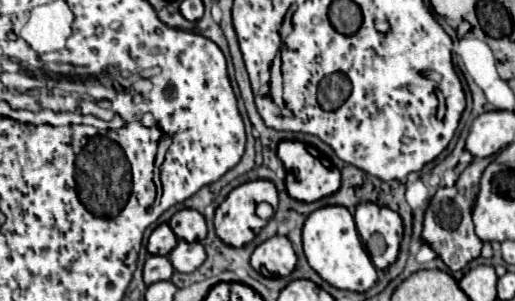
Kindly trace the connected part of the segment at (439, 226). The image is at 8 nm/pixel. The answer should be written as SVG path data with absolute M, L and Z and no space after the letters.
M480 159L480 161L472 161L458 177L458 183L454 183L454 187L440 187L434 197L430 199L430 205L424 213L424 227L422 227L422 241L428 243L436 255L446 263L446 267L456 273L460 269L464 269L472 259L480 257L482 251L482 241L476 237L474 233L474 225L472 225L472 209L474 209L474 201L476 201L476 189L478 189L478 181L480 181L480 173L484 171L484 165L488 165L488 161L492 159Z

